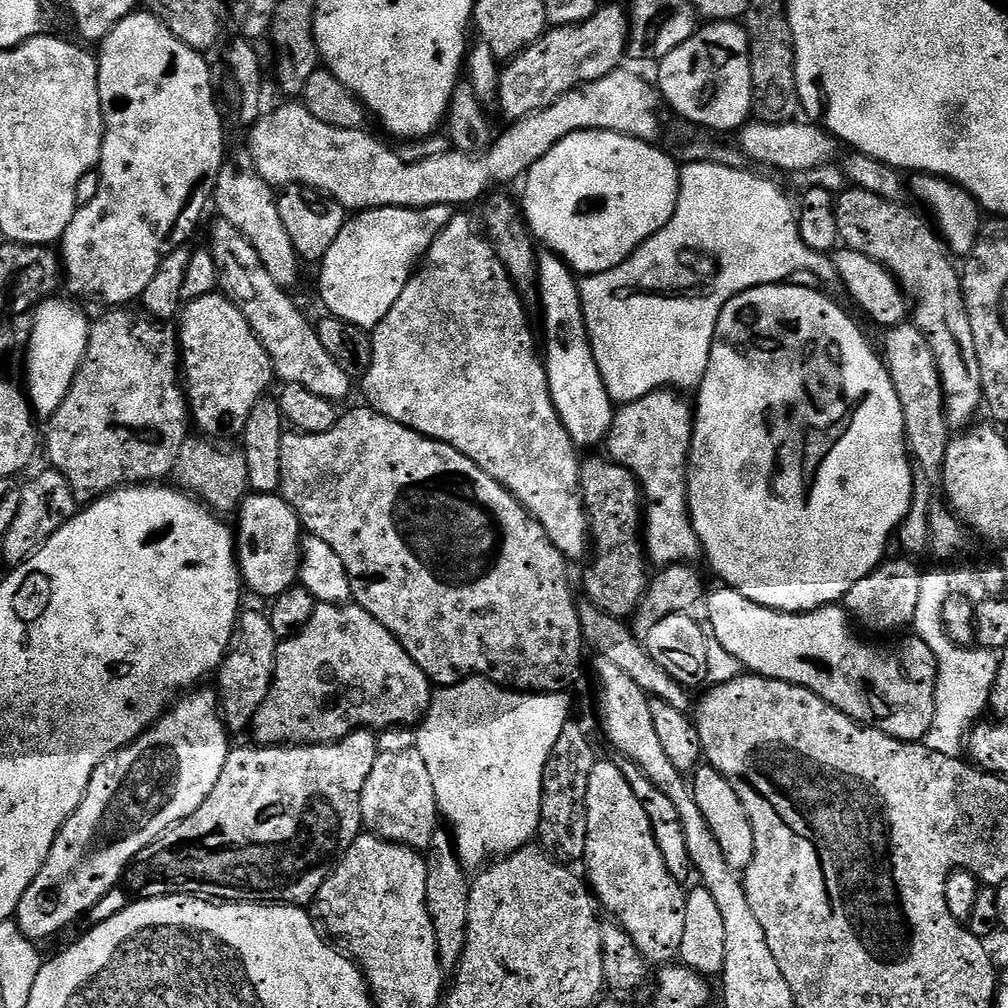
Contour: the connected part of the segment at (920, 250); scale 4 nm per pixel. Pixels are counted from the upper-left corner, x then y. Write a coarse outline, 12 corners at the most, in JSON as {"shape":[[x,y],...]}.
{"shape":[[849,187],[843,247],[903,288],[934,350],[948,427],[984,391],[962,276],[907,203]]}

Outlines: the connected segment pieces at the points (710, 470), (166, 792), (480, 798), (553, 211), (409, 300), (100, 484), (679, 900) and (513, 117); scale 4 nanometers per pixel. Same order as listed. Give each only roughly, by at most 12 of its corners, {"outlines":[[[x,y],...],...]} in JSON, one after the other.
{"outlines":[[[790,282],[718,314],[688,513],[836,606],[914,494],[881,353]],[[215,691],[96,767],[14,919],[87,917],[206,802],[230,751]],[[483,676],[415,729],[464,867],[529,847],[568,692]],[[575,132],[528,171],[529,232],[581,277],[670,218],[655,143]],[[453,215],[371,329],[367,407],[563,556],[582,460],[521,293]],[[91,325],[48,426],[87,506],[169,479],[190,435],[171,327]],[[619,763],[586,786],[582,867],[645,960],[675,961],[688,897]],[[616,4],[549,27],[503,65],[512,122],[625,63]]]}

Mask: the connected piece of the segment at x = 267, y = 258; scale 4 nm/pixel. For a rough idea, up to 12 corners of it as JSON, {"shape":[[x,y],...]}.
{"shape":[[248,166],[216,179],[219,219],[242,230],[280,288],[302,261],[272,185]]}

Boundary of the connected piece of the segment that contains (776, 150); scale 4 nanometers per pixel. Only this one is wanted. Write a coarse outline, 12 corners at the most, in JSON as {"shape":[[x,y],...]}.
{"shape":[[748,122],[738,132],[749,161],[812,172],[838,141],[816,122]]}

